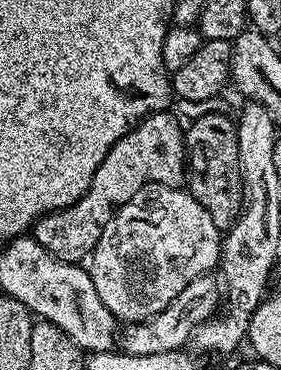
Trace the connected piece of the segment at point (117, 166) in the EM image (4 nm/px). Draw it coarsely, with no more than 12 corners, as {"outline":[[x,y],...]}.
{"outline":[[140,120],[106,153],[74,205],[34,236],[83,264],[116,210],[147,183],[186,183],[182,123]]}

